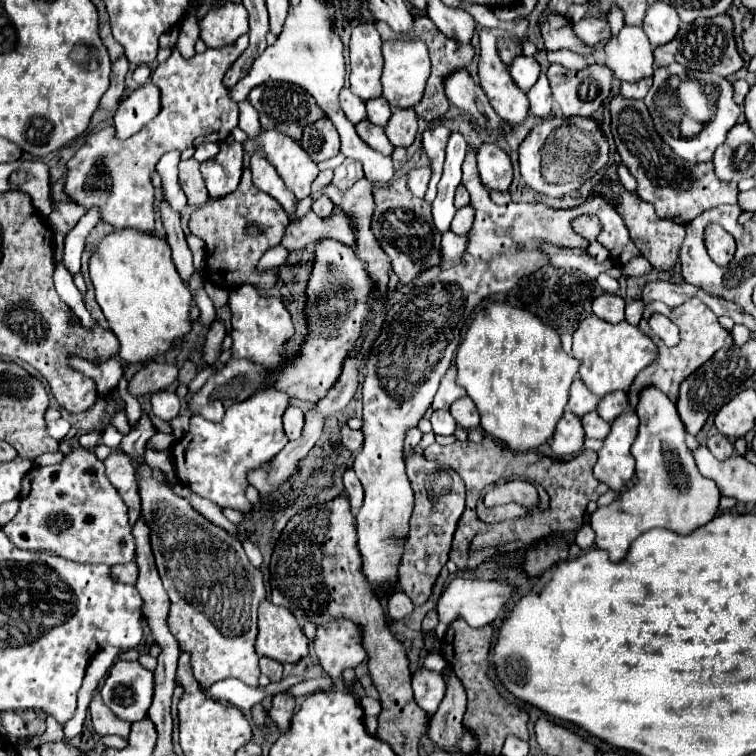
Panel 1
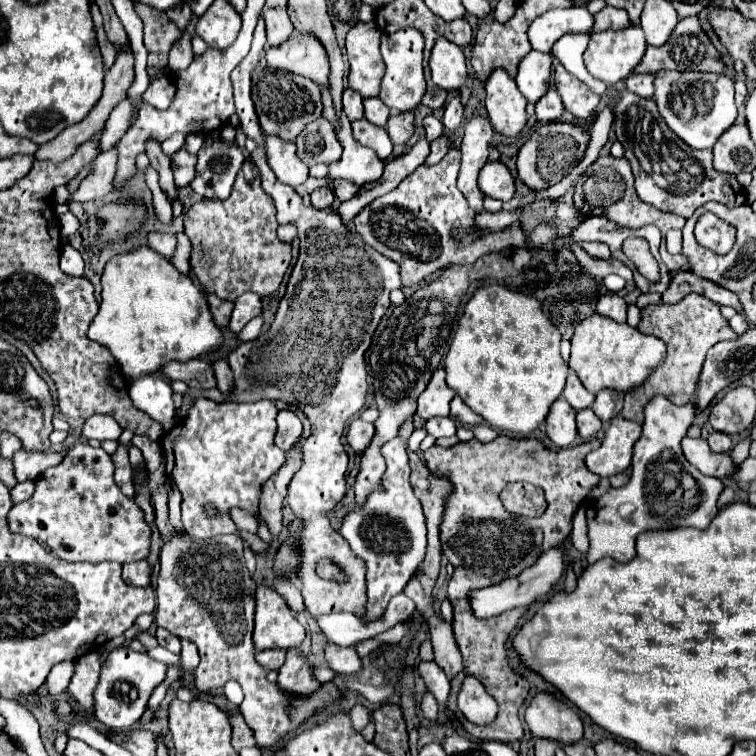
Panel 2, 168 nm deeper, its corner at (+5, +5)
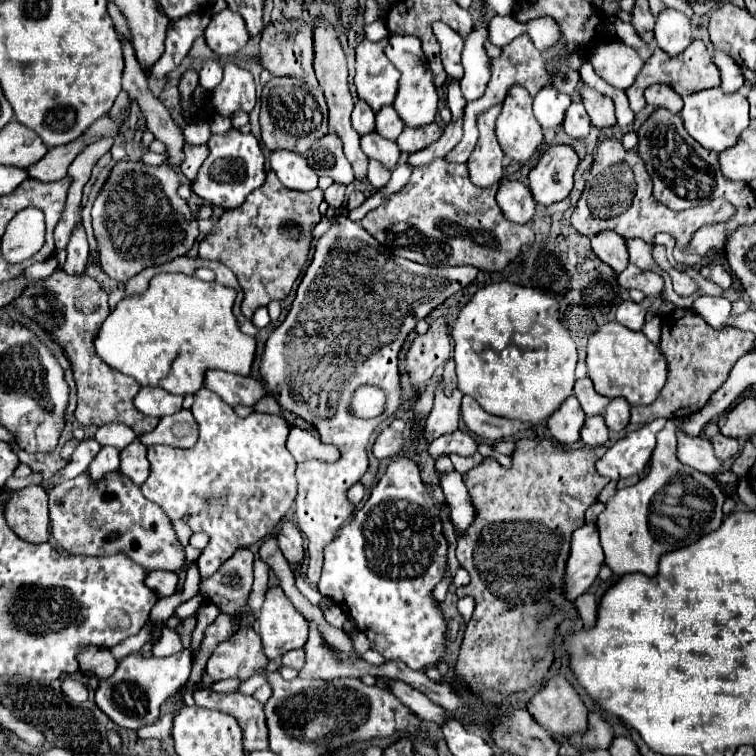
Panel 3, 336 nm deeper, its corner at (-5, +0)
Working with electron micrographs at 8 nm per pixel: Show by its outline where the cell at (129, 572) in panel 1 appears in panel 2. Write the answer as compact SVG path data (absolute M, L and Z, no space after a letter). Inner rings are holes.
M147 560L125 564L123 578L129 586L149 586L151 584L151 568L149 568Z

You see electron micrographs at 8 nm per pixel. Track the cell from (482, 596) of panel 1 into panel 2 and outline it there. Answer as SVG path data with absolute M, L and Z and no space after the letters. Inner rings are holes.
M551 548L533 566L525 568L519 576L505 578L499 584L493 584L493 586L469 592L469 604L471 604L473 616L477 616L477 618L491 618L491 616L503 614L505 610L511 610L511 608L529 606L535 598L541 598L541 596L545 596L545 594L551 592L551 586L561 578L563 568L565 568L565 556L563 556L563 552L559 548Z

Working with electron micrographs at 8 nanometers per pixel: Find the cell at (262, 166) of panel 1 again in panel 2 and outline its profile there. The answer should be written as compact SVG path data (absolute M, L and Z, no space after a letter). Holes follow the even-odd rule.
M259 16L259 22L257 22L255 34L253 34L251 50L239 62L239 66L231 72L235 108L237 108L237 116L239 116L239 122L241 122L241 130L247 134L247 138L251 138L257 144L257 148L251 152L251 160L259 168L261 186L275 202L277 220L281 224L291 222L291 224L297 226L299 240L301 240L301 252L299 252L299 260L293 268L293 274L289 278L287 292L283 296L283 300L279 302L279 310L277 310L275 322L271 324L269 332L261 334L253 342L239 344L227 356L235 382L233 382L231 392L225 394L225 400L227 402L257 402L257 400L263 400L263 398L283 400L287 404L301 408L307 414L307 418L313 426L313 434L301 446L303 466L293 476L293 480L289 484L289 494L287 494L289 506L303 520L301 562L299 562L299 568L297 568L297 578L303 584L301 594L305 598L307 612L313 618L317 618L321 614L333 614L333 612L351 612L361 622L365 622L365 618L361 618L361 610L365 610L365 562L361 562L361 558L357 558L353 554L353 550L349 550L349 542L345 542L345 538L341 538L341 534L331 526L327 512L331 512L335 508L335 504L345 496L345 488L347 488L345 486L347 454L343 450L341 436L343 436L343 430L345 430L349 418L363 408L365 394L367 394L367 388L369 388L367 386L367 364L363 360L363 354L371 344L371 336L373 336L381 316L385 314L385 310L391 304L389 302L389 290L401 288L401 278L399 278L397 264L393 260L385 258L383 254L375 252L371 246L367 246L357 232L349 232L343 226L343 222L341 222L341 218L337 216L335 210L317 210L313 206L307 208L303 204L301 196L293 188L281 184L275 178L273 170L269 170L269 164L267 164L267 158L265 158L265 134L261 130L261 124L257 122L255 106L253 106L253 100L251 100L251 72L261 60L261 52L265 48L265 42L267 42L265 22ZM321 558L333 558L333 562L341 564L341 570L345 570L345 582L329 582L329 580L321 578L315 570L315 566Z

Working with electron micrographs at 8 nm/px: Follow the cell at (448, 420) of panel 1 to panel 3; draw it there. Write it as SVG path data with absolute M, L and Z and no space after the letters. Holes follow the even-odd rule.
M459 429L435 439L429 445L429 455L433 459L441 455L453 455L453 453L461 457L471 457L475 451L477 451L477 441L467 431L459 431Z

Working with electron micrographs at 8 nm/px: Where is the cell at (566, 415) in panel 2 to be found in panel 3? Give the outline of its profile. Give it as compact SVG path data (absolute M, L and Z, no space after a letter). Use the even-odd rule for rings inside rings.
M571 395L563 401L563 407L559 407L559 411L555 411L551 419L547 419L547 427L559 443L573 445L579 441L579 431L583 427L583 421L585 421L585 413L577 397Z

